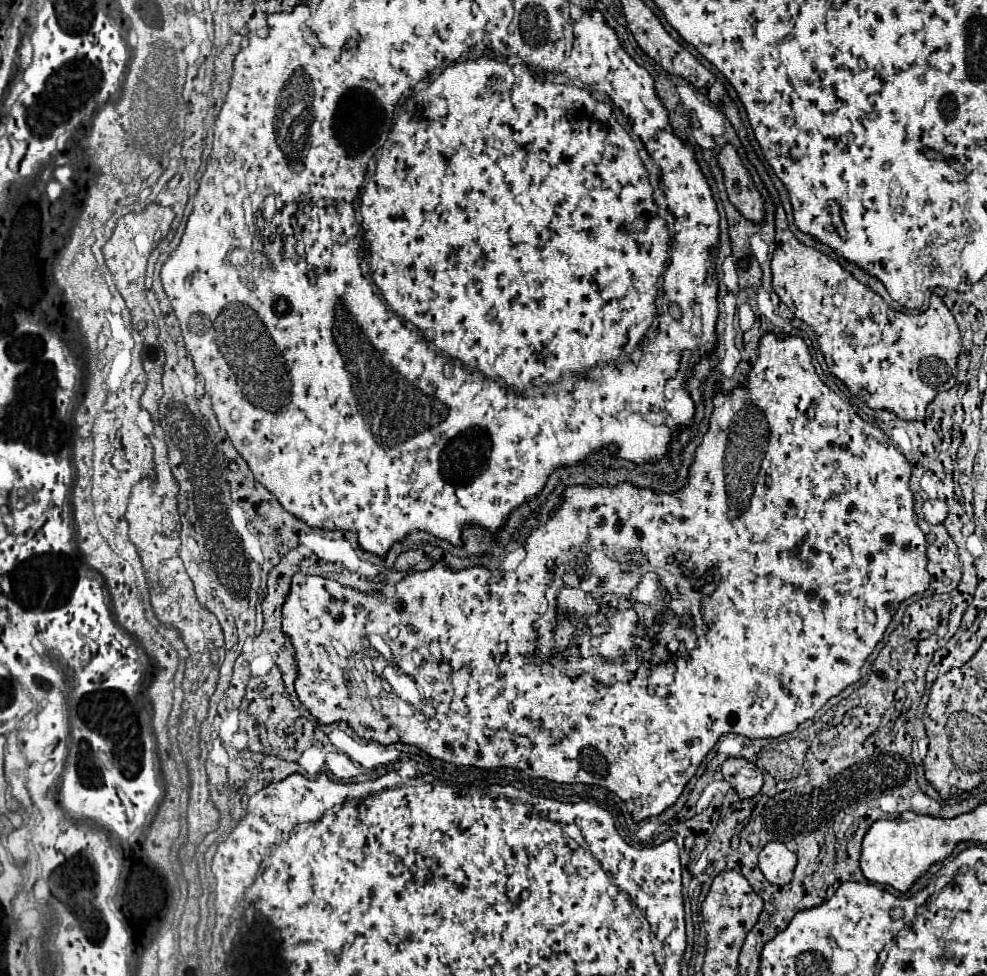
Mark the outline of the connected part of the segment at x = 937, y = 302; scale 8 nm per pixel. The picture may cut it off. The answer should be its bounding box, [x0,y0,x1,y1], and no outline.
[771,203,961,419]

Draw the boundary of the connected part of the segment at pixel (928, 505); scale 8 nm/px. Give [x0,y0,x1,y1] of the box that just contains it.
[921,499,947,525]

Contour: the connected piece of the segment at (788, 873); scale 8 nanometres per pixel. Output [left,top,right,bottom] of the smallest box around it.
[759,841,797,885]

